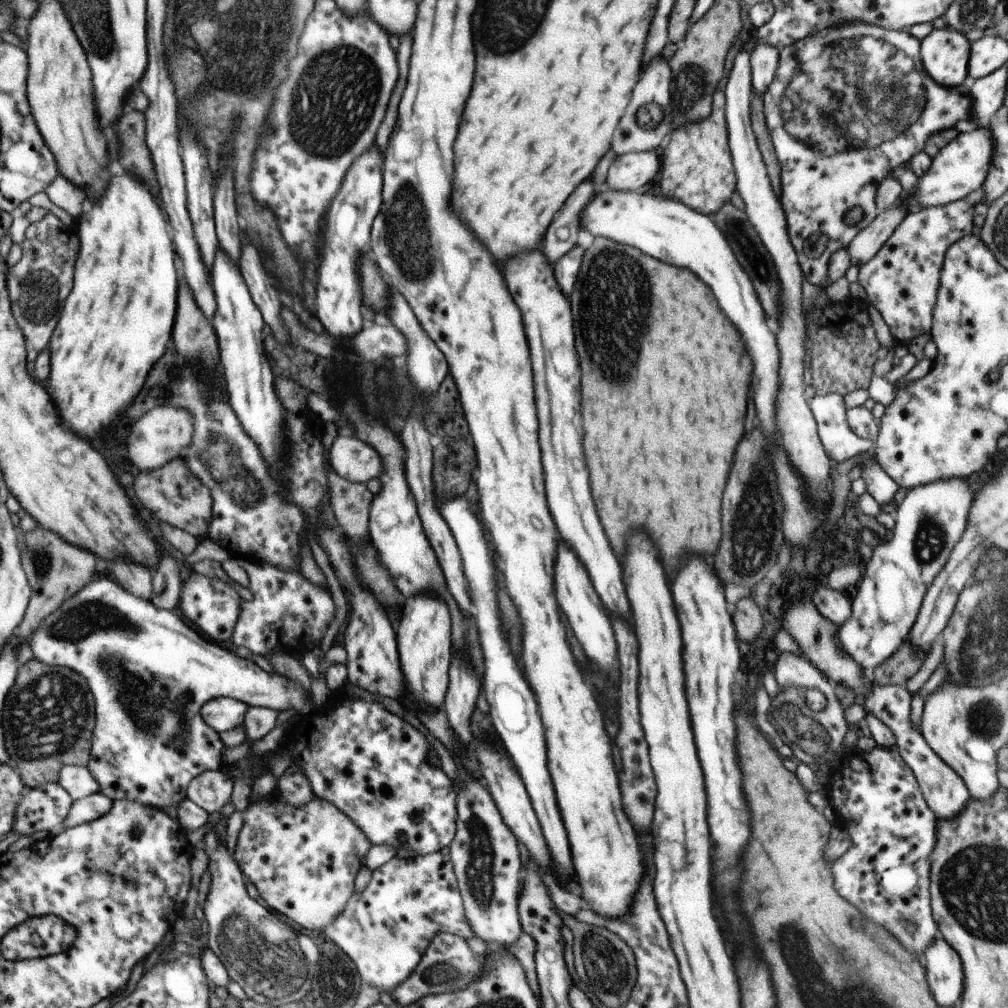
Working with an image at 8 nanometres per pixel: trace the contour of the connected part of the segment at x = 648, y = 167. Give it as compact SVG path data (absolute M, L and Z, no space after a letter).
M642 151L614 158L607 172L606 188L637 191L649 187L660 170L660 160L656 154L656 151Z

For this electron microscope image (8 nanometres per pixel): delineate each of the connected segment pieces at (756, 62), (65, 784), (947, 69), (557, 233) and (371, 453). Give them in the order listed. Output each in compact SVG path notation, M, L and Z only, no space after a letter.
M757 41L751 52L751 81L754 95L762 95L774 80L779 65L779 51L771 44Z
M67 765L58 776L57 783L68 792L73 800L83 799L99 791L100 784L87 767Z
M948 26L933 28L925 39L921 40L921 66L931 77L942 86L950 89L969 83L968 63L971 55L971 42L964 33Z
M586 180L580 184L572 196L566 200L562 210L554 216L544 244L544 254L549 263L554 266L556 260L560 260L571 248L577 245L579 226L579 214L584 210L589 200L595 195L593 180Z
M338 436L330 448L328 460L330 466L350 482L368 482L382 472L376 450L354 436Z

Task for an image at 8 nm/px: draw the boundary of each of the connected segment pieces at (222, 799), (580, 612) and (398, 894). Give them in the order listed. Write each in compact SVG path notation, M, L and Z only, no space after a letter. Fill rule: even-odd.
M219 769L204 771L191 780L187 788L187 798L206 809L210 819L212 816L216 818L219 810L231 801L233 777Z
M560 542L558 562L554 564L554 592L556 592L558 604L562 604L562 610L566 612L568 624L572 626L574 634L582 642L586 656L604 674L614 678L614 674L618 674L618 662L616 662L618 654L616 654L616 640L614 640L608 612L602 606L602 602L600 602L600 598L598 598L598 594L596 594L596 590L588 578L584 564L580 564L580 558L576 556L576 552L572 552L572 548L568 548L568 544L564 544L564 542Z
M440 852L415 855L408 859L393 857L372 872L368 886L362 892L354 892L336 920L322 931L354 961L362 983L371 984L381 993L389 994L417 968L429 942L438 933L454 933L468 940L474 936L465 915L452 861L448 855Z

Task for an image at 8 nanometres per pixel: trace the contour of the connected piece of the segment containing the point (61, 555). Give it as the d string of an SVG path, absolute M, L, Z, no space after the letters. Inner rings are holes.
M36 528L34 532L26 534L26 550L22 552L22 566L24 572L28 576L28 582L32 589L23 622L19 624L18 629L14 632L14 636L20 638L20 650L24 645L29 646L31 636L35 635L35 630L43 624L53 612L59 610L71 596L80 592L94 574L94 556L90 552L84 552L76 546L70 546L68 542L64 542L60 536Z

